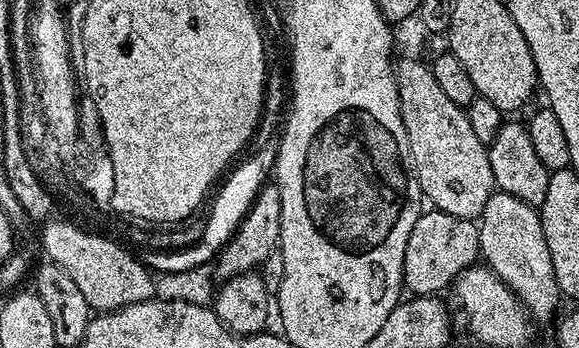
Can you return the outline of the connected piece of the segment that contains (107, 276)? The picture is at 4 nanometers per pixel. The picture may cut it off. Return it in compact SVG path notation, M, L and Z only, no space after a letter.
M48 219L42 225L46 259L61 266L61 270L65 270L65 274L77 282L77 290L81 290L85 302L92 310L96 313L115 312L119 308L150 300L156 295L155 284L151 281L152 273L138 255L103 236L94 236L75 224L55 219Z

